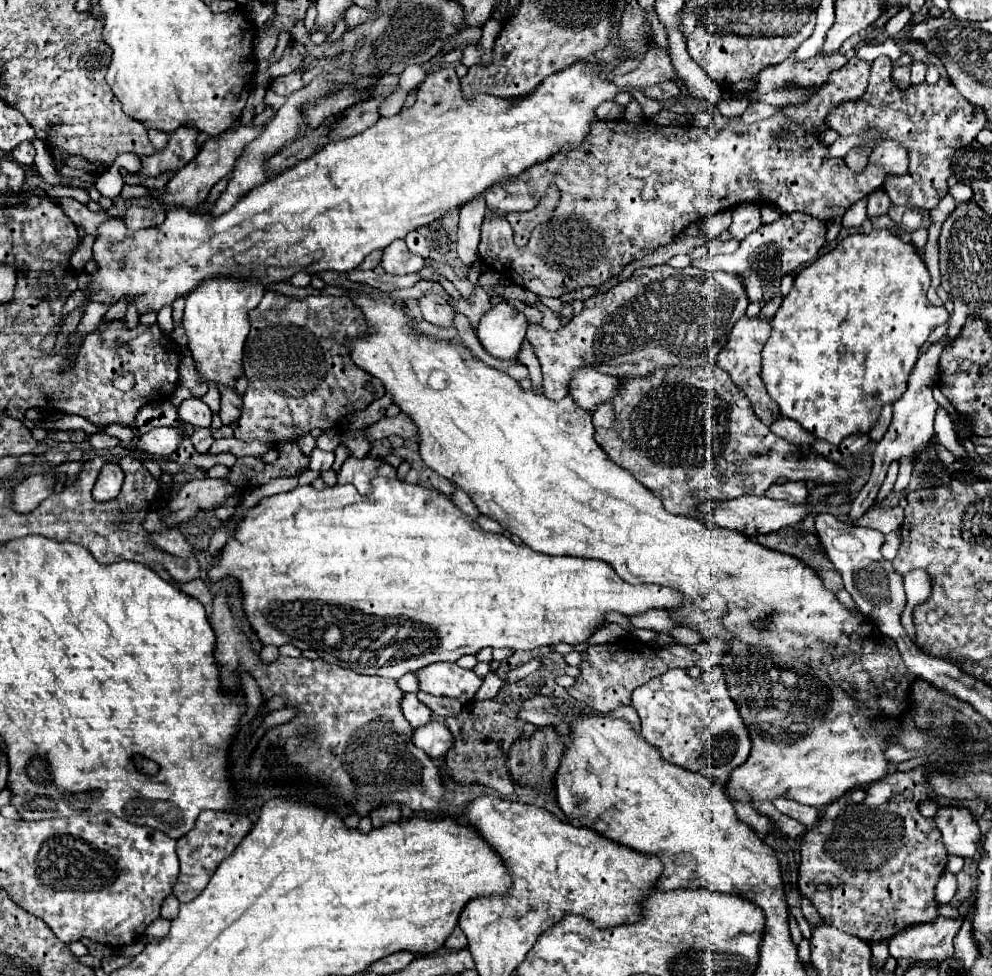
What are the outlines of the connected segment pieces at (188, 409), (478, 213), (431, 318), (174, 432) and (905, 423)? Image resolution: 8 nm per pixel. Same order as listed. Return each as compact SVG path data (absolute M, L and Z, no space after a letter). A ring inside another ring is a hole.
M191 397L179 405L179 417L193 427L211 427L213 413L201 399Z
M473 199L461 207L461 221L459 221L459 241L457 241L457 255L463 265L471 267L477 261L477 245L481 235L485 215L485 199Z
M423 295L419 299L419 309L423 319L437 327L451 327L455 311L441 295Z
M157 427L139 437L137 449L157 457L169 457L181 443L181 431L175 427Z
M947 335L941 337L939 341L935 341L927 353L923 353L915 365L915 369L909 375L909 383L907 383L907 391L903 393L903 397L899 401L893 403L893 421L885 433L885 437L875 445L873 449L873 467L871 467L871 477L867 481L867 485L859 491L859 495L855 497L853 505L851 505L851 519L859 519L877 499L879 487L883 485L883 479L887 475L887 467L891 461L901 459L905 455L911 455L913 451L921 451L923 447L931 449L933 447L933 419L935 419L935 411L937 411L937 401L931 395L931 387L935 385L937 377L939 377L939 357L943 353L943 349L947 347Z

